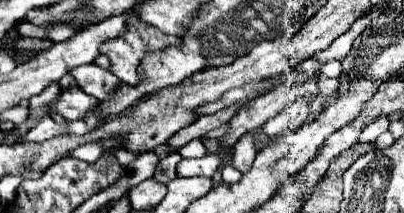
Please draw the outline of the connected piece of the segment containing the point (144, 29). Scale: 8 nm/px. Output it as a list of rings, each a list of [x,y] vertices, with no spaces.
[[[133,24],[133,32],[127,36],[117,36],[117,40],[109,40],[105,44],[105,54],[111,60],[111,72],[121,78],[125,84],[137,86],[139,66],[147,52],[159,52],[169,46],[181,46],[179,36],[163,34],[159,28],[149,24]]]

